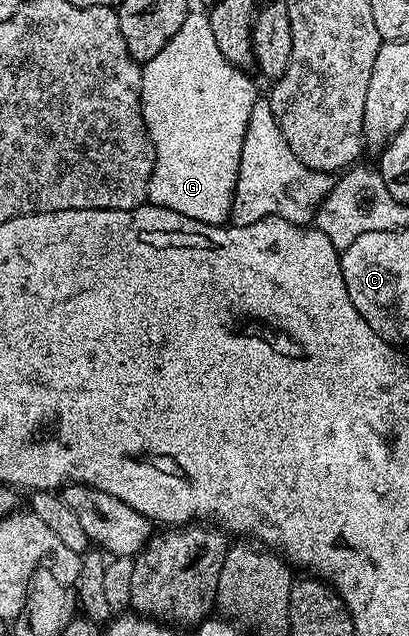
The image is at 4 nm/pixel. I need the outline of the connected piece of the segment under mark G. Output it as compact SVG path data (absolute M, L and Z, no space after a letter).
M179 72L179 76L191 76L191 80L187 80L187 84L183 84L183 80L175 80L175 84L141 84L143 121L155 151L149 200L177 214L185 214L185 218L223 226L231 215L241 166L241 146L257 99L254 79L248 75L243 80L235 80L235 76L215 80L211 72L203 72L199 80L195 80L195 72Z

